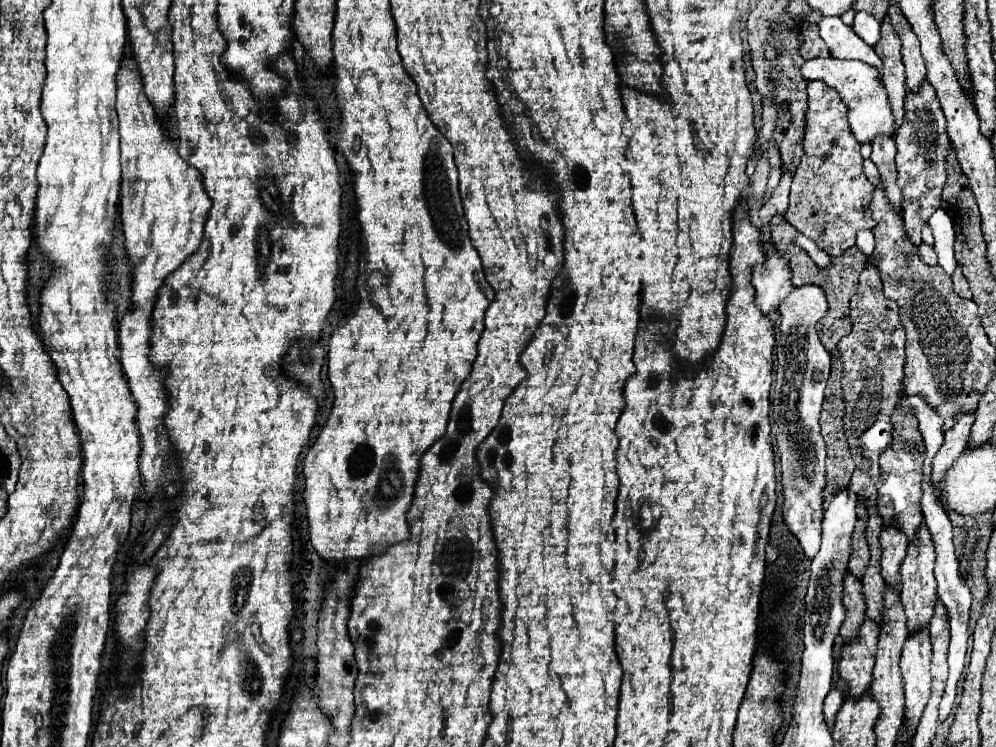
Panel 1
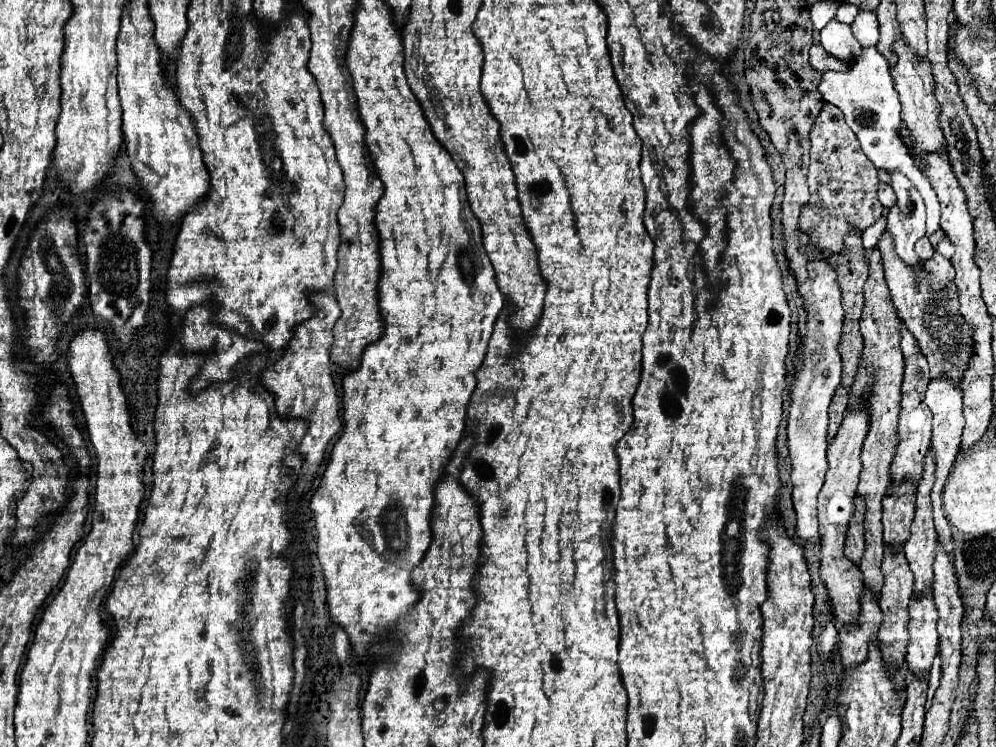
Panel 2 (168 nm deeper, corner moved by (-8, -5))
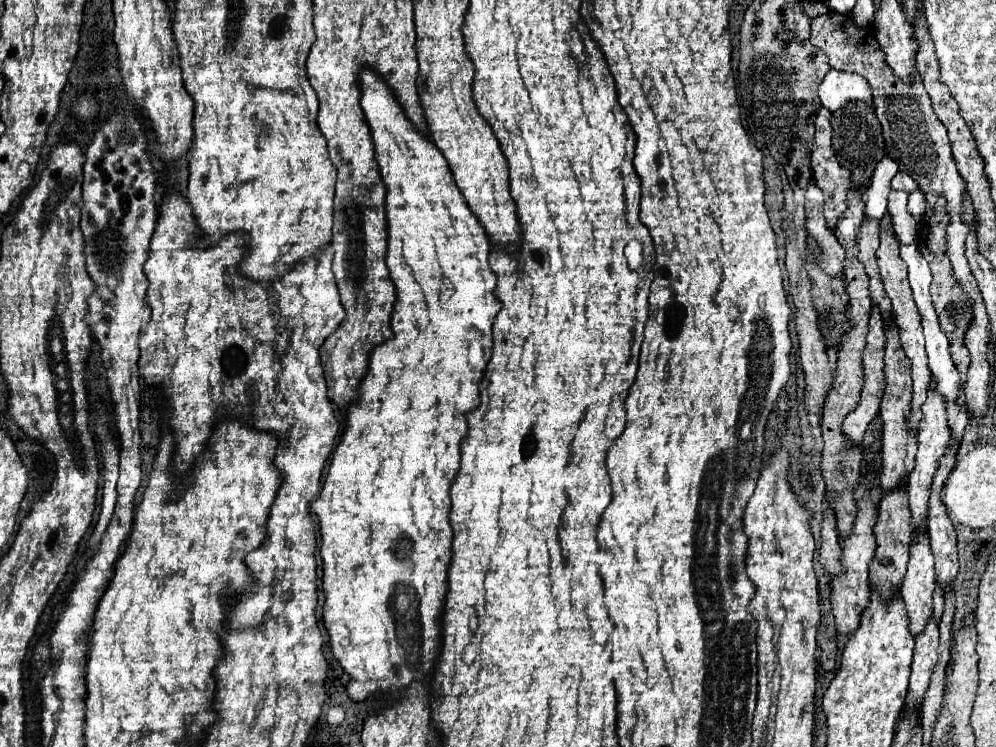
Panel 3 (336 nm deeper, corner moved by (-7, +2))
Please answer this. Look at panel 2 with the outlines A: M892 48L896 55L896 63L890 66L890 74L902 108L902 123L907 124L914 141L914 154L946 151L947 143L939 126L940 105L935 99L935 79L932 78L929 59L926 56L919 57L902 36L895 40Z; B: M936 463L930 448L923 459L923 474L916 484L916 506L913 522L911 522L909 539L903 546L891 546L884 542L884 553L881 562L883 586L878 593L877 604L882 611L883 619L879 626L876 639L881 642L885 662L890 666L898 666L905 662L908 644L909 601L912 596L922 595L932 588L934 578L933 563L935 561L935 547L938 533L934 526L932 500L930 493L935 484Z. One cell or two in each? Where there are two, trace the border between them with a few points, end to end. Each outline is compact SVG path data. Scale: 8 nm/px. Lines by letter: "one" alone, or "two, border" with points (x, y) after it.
A: one
B: two, border (902, 546), (908, 567), (913, 574), (914, 595)

